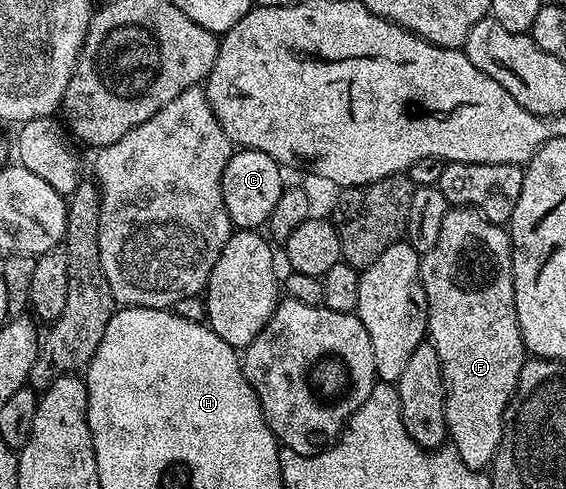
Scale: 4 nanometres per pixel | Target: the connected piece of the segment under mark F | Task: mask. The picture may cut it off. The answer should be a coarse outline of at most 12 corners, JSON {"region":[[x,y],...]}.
{"region":[[449,209],[421,257],[448,436],[491,467],[526,361],[512,240]]}

